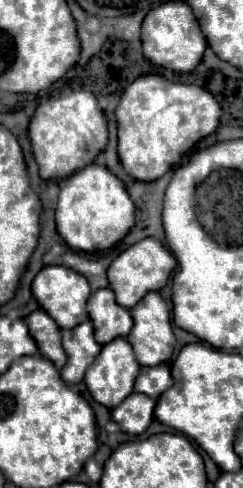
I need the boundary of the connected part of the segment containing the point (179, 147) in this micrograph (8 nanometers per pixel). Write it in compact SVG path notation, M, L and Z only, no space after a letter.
M160 74L136 78L116 106L118 156L124 170L142 182L162 178L220 124L220 104L202 86L176 84Z

